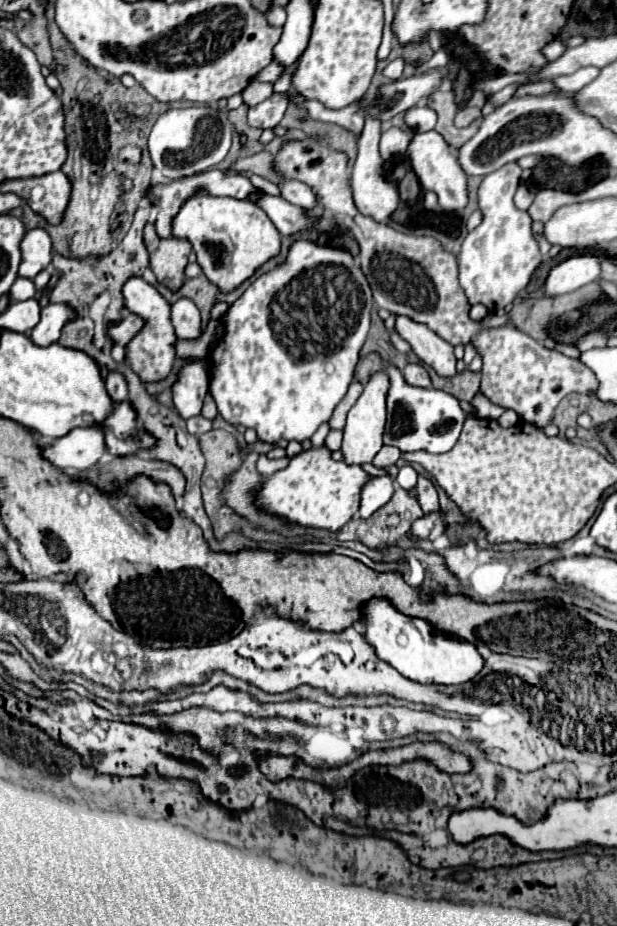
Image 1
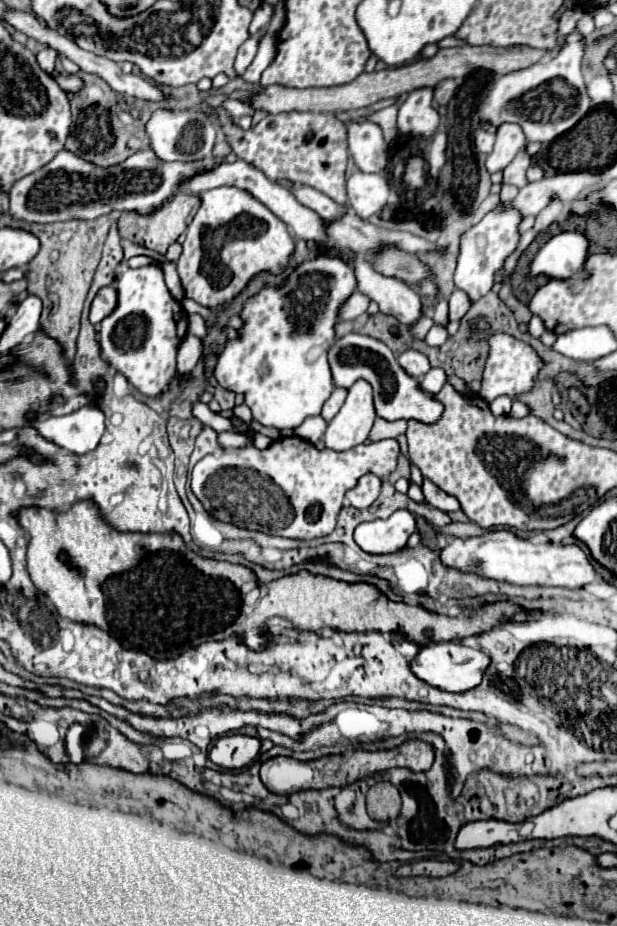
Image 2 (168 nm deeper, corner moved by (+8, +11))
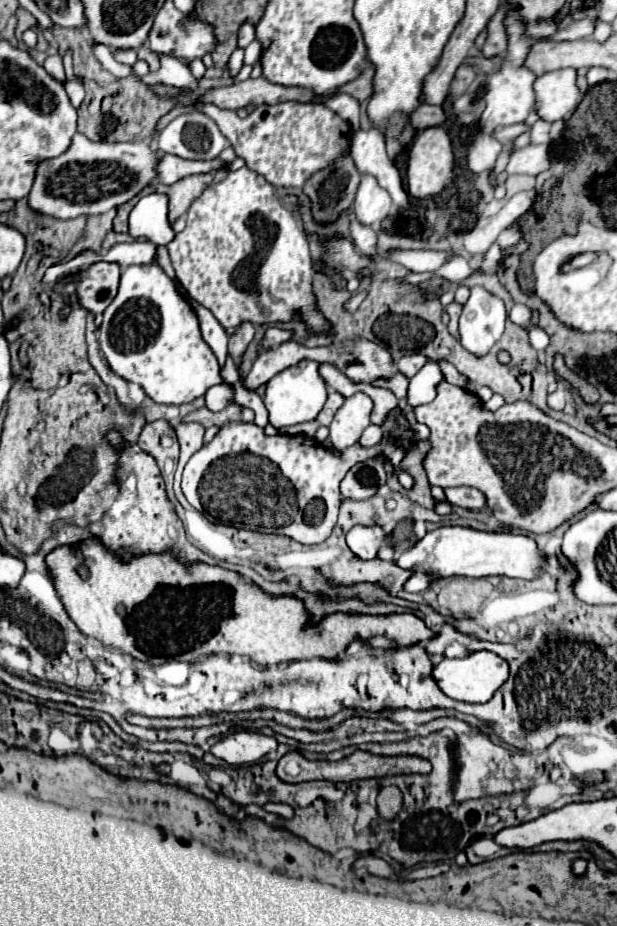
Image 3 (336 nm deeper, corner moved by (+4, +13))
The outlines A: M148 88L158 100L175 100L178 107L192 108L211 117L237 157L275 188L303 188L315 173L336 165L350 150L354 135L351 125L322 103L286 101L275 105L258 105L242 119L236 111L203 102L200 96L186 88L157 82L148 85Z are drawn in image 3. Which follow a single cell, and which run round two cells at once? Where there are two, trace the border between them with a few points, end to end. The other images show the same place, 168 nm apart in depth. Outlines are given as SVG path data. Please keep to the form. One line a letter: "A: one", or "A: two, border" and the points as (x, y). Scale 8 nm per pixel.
A: one

